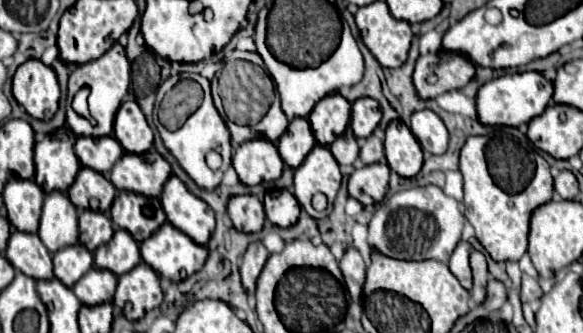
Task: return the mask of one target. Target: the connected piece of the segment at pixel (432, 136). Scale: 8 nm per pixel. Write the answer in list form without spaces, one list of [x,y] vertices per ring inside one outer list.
[[[429,109],[417,111],[411,115],[411,131],[417,137],[417,141],[421,143],[423,151],[433,153],[433,155],[441,155],[447,151],[447,141],[449,141],[449,133],[441,121],[439,115],[435,115]]]

